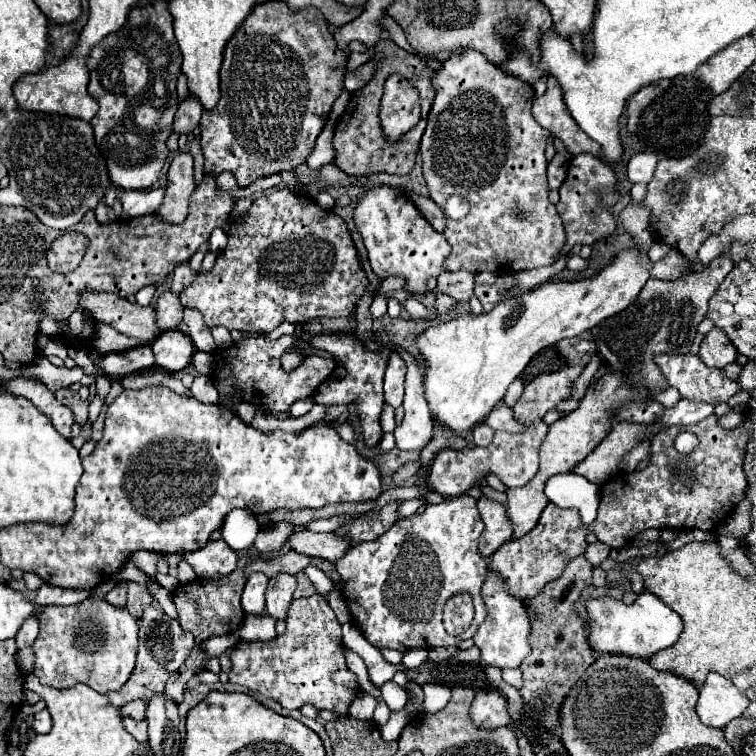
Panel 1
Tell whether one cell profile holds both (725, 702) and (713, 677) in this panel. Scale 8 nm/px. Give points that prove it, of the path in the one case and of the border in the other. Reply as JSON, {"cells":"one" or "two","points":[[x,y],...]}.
{"cells":"one","points":[[720,690]]}

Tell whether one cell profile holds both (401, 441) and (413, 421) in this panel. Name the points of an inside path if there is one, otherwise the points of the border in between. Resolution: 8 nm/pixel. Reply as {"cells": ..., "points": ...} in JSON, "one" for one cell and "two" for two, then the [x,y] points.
{"cells":"one","points":[[406,433]]}

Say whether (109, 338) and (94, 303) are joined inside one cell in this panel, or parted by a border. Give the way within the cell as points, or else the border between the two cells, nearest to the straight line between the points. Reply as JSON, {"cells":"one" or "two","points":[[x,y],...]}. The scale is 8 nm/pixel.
{"cells":"two","points":[[95,323],[110,325],[118,332],[139,340],[141,345]]}

